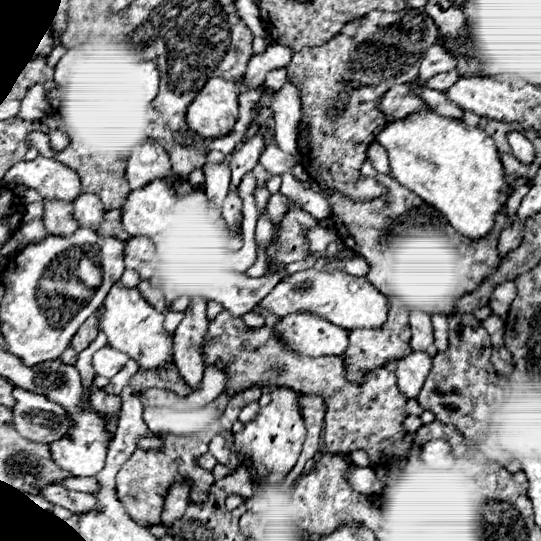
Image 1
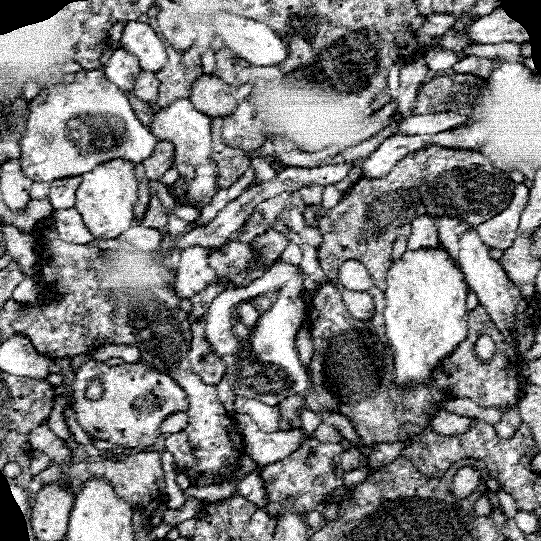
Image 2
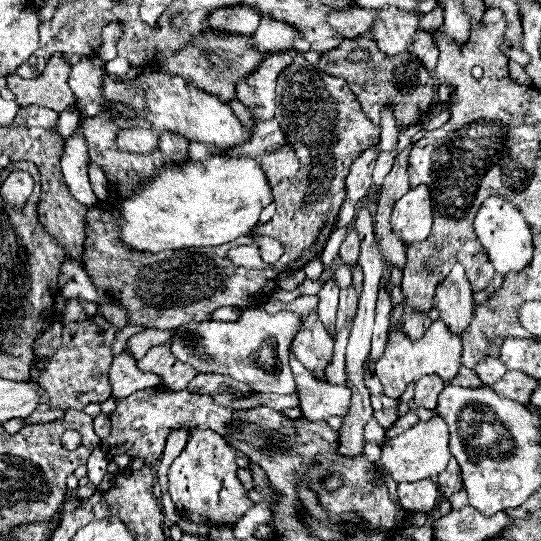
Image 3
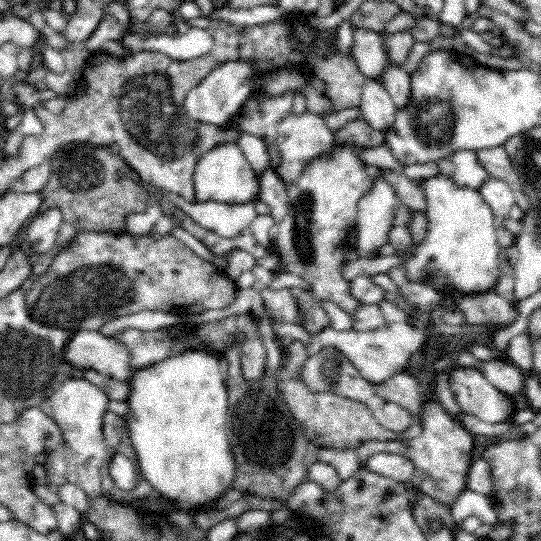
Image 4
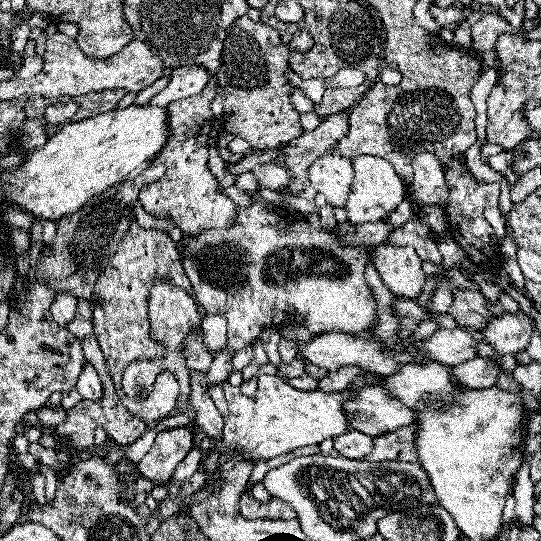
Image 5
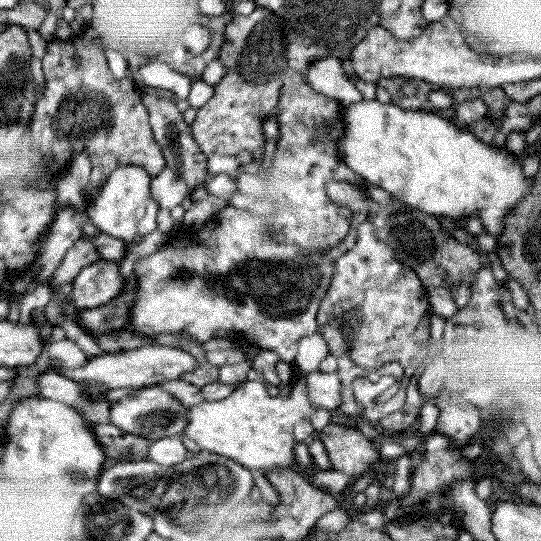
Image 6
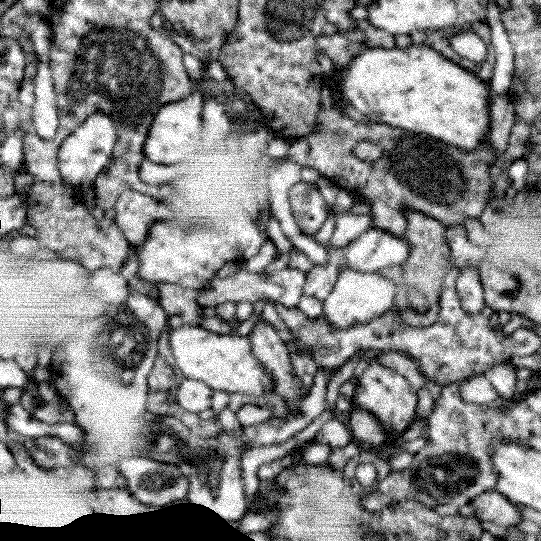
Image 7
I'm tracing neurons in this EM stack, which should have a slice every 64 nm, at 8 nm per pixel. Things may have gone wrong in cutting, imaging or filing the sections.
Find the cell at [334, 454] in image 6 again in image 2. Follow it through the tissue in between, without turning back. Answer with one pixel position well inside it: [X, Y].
[137, 397]

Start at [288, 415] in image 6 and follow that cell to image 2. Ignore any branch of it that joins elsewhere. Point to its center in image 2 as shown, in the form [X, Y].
[104, 203]

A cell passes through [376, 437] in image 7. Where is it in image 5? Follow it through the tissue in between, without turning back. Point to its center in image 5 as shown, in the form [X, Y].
[184, 472]

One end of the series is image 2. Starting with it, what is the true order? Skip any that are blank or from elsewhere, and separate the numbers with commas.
2, 3, 1, 7, 4, 5, 6

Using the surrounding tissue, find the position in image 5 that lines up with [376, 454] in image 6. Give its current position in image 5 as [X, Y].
[141, 462]

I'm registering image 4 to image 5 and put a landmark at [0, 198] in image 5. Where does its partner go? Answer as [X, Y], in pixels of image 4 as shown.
[209, 539]

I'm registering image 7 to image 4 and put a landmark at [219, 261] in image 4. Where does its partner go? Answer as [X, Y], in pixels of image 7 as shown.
[257, 115]

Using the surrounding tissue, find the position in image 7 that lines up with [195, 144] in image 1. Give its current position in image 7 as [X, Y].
[168, 174]

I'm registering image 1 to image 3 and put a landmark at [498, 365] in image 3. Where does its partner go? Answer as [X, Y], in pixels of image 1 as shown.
[78, 196]

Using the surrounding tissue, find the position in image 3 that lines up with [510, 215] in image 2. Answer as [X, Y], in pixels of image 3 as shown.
[272, 71]

